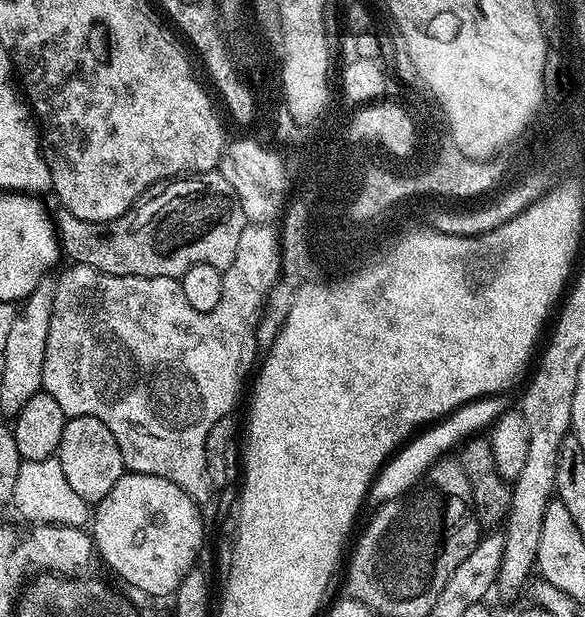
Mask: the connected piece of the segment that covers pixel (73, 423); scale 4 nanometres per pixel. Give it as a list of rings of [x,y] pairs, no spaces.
[[[75,415],[66,418],[63,437],[59,437],[59,449],[56,456],[59,465],[63,465],[63,473],[71,484],[71,489],[83,497],[83,501],[95,505],[111,489],[115,489],[115,481],[126,474],[125,462],[119,449],[119,441],[111,434],[111,429],[99,421],[99,417]]]

